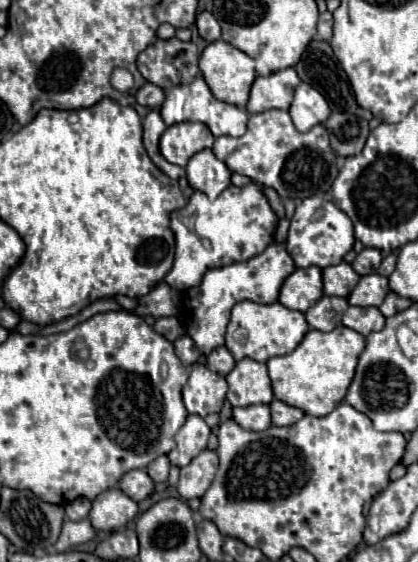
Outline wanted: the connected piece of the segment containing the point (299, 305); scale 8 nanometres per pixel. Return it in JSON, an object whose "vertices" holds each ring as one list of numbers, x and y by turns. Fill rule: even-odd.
{"vertices":[[307,267,307,269,297,269,285,279,279,293,279,303,283,303,289,309,307,311,321,297,323,297,321,269]]}

